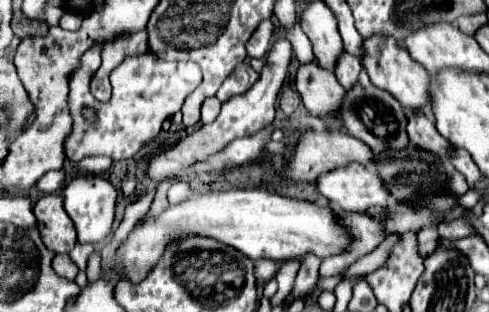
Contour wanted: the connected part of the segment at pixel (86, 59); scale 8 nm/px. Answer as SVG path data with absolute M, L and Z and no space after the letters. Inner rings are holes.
M93 45L83 53L79 61L79 69L71 73L69 81L69 113L73 117L73 129L65 139L65 155L71 161L81 161L89 155L105 155L113 161L125 161L133 157L139 147L161 131L161 125L165 119L173 117L185 101L187 95L193 93L195 85L201 83L201 69L197 63L183 63L183 61L165 61L159 59L153 51L135 53L131 57L125 57L121 65L111 73L111 85L113 93L109 101L97 101L89 93L89 81L93 71L99 63L99 45ZM89 105L93 107L97 115L97 123L87 123L81 117L81 107Z

